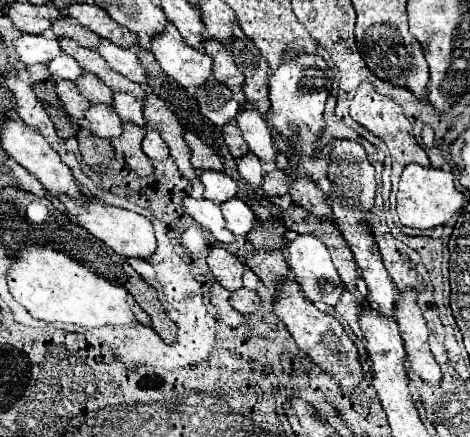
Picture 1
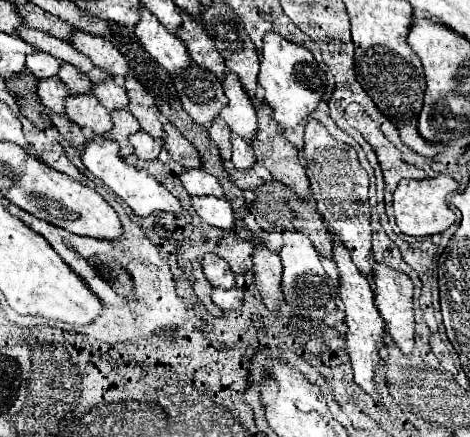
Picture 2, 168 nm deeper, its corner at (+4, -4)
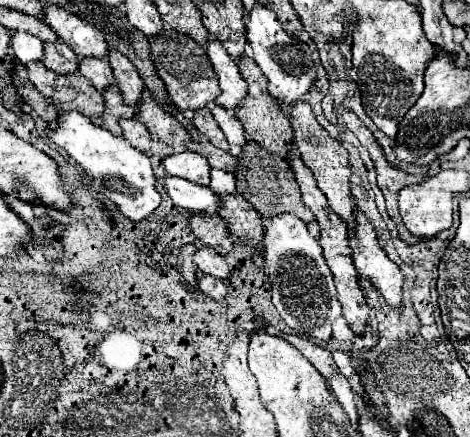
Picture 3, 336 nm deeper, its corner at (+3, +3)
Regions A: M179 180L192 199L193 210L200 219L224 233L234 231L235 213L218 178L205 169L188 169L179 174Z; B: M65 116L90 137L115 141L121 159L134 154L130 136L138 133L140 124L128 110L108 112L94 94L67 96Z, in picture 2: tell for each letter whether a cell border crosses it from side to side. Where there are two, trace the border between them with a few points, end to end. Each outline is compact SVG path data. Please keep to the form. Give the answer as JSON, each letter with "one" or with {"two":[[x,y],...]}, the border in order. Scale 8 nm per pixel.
{"A":{"two":[[191,196],[210,195],[224,198]]},"B":{"two":[[111,112],[112,124],[101,138]]}}

